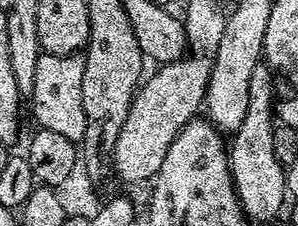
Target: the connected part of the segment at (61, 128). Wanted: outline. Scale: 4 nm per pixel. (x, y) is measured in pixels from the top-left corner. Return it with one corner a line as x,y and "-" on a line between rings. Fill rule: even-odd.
44,54
36,62
36,78
32,78
32,90
28,104
34,107
38,128
53,130
63,138
80,142
84,138
84,62
85,55

